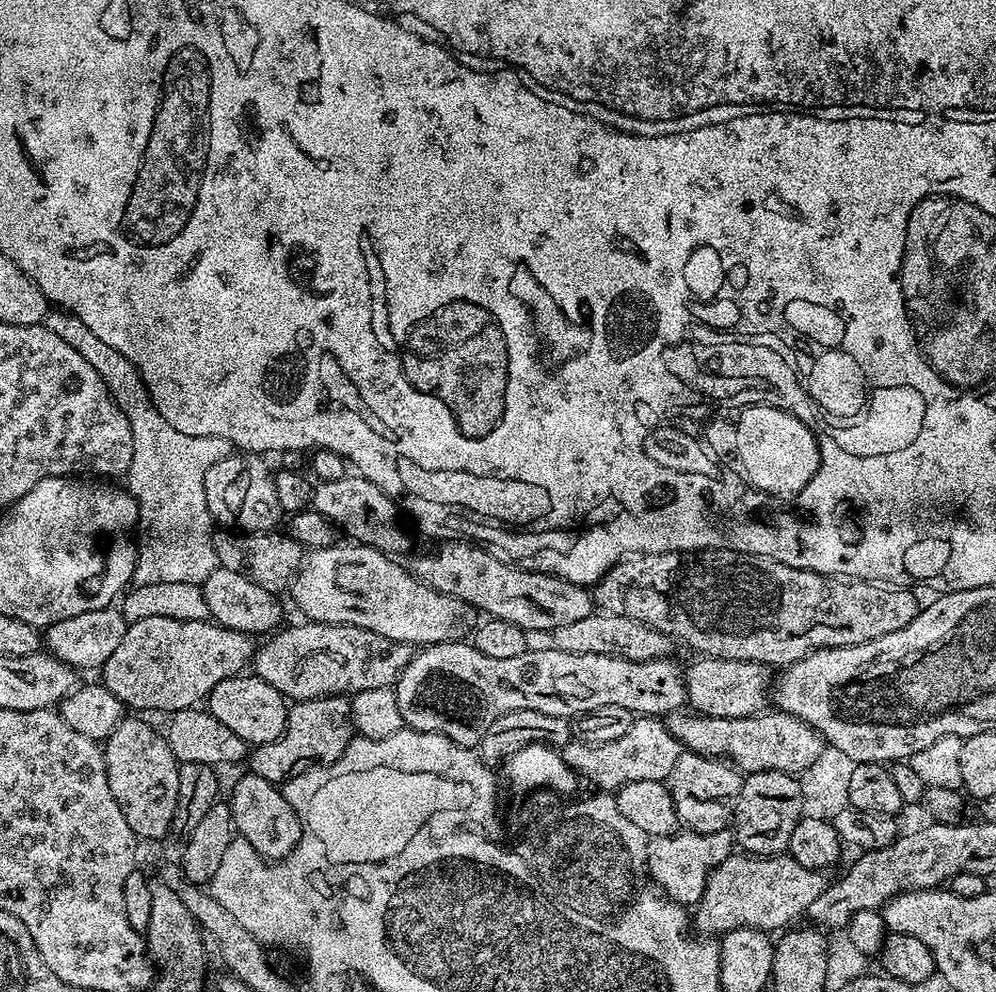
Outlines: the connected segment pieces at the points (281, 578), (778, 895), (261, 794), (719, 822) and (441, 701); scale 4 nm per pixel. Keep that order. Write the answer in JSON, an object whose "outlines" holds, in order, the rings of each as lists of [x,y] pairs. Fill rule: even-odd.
{"outlines":[[[[224,530],[215,537],[216,563],[226,570],[234,570],[234,574],[242,574],[250,578],[250,582],[258,582],[258,586],[266,586],[266,590],[280,594],[291,585],[292,579],[300,571],[306,560],[306,552],[302,545],[287,531],[246,532],[243,530]]],[[[733,854],[726,858],[708,876],[704,893],[700,896],[699,904],[694,908],[694,928],[697,933],[708,938],[716,938],[725,932],[739,928],[759,928],[761,931],[772,934],[775,928],[787,929],[795,925],[799,916],[807,913],[810,902],[826,890],[830,880],[821,869],[802,866],[794,857],[781,854],[779,856],[754,856],[751,854]]],[[[251,770],[245,771],[245,776],[236,780],[232,788],[232,821],[236,823],[236,832],[254,846],[259,856],[269,862],[275,862],[290,856],[304,836],[304,826],[300,822],[300,815],[286,802],[283,791],[273,781],[254,774]]],[[[681,751],[666,783],[672,790],[680,824],[687,831],[712,834],[725,831],[733,823],[744,782],[740,769],[729,761],[714,756],[703,756],[697,752]]],[[[468,642],[430,644],[421,647],[413,655],[411,662],[401,670],[400,676],[396,679],[394,685],[394,691],[398,698],[398,708],[402,710],[405,725],[413,732],[433,732],[439,736],[450,738],[454,744],[461,744],[463,748],[475,749],[479,745],[480,739],[486,734],[486,730],[490,730],[490,726],[494,726],[494,722],[498,718],[502,718],[502,714],[510,714],[514,710],[538,710],[538,714],[554,714],[565,718],[575,718],[583,716],[585,712],[598,710],[602,706],[622,706],[633,714],[664,718],[667,717],[668,713],[681,711],[685,707],[688,686],[684,682],[684,668],[681,665],[676,665],[675,659],[665,658],[662,660],[647,660],[646,662],[630,662],[626,658],[618,658],[610,654],[566,654],[562,650],[551,646],[535,648],[518,654],[518,658],[486,658],[486,654],[474,650],[471,643]]]]}

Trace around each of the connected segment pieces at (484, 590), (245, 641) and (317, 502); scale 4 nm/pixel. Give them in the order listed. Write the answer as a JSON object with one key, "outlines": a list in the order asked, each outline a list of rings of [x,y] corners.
{"outlines":[[[[445,539],[440,543],[433,552],[422,553],[410,564],[412,575],[442,594],[450,594],[463,604],[471,604],[473,609],[480,611],[481,608],[485,617],[514,622],[514,626],[522,626],[529,634],[551,634],[558,630],[558,626],[578,622],[594,611],[593,597],[583,584],[571,584],[549,573],[531,572],[503,564],[485,548],[463,539]]],[[[144,615],[140,620],[129,623],[122,642],[118,642],[114,654],[106,658],[102,669],[102,682],[123,702],[125,709],[137,708],[137,713],[165,712],[171,714],[183,708],[195,708],[211,692],[218,682],[231,676],[241,675],[249,667],[254,655],[253,637],[246,632],[235,632],[221,624],[206,620],[179,620],[169,616]]],[[[349,474],[334,482],[319,481],[312,489],[311,507],[319,516],[326,517],[331,524],[349,532],[357,544],[368,544],[379,552],[400,554],[412,544],[412,536],[400,525],[401,509],[397,501],[387,496],[374,482],[365,476]]]]}

